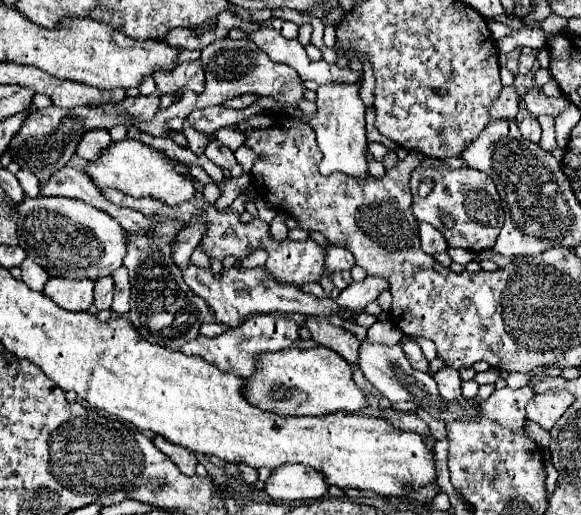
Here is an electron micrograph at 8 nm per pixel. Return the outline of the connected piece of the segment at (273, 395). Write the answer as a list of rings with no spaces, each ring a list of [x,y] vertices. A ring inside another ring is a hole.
[[[286,348],[280,352],[264,352],[260,358],[260,368],[256,368],[256,376],[250,378],[244,386],[244,398],[264,412],[276,412],[280,416],[322,416],[330,412],[358,412],[366,406],[366,392],[360,390],[352,380],[350,364],[344,362],[336,352],[328,348],[310,348],[310,350],[298,350],[298,348]]]

